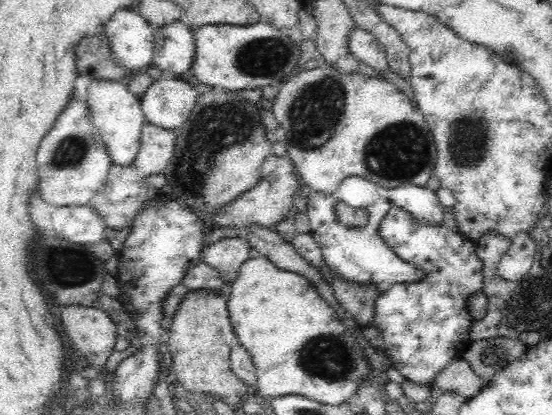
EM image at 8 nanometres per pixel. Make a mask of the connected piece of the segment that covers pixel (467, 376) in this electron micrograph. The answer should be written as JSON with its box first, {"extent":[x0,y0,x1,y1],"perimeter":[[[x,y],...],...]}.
{"extent":[433,358,486,399],"perimeter":[[[454,358],[433,381],[444,392],[456,392],[466,399],[474,397],[486,385],[464,358]]]}

